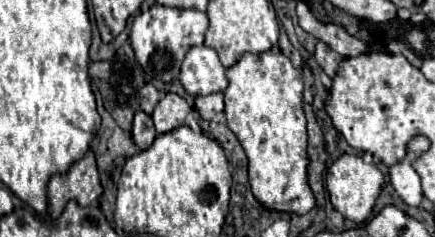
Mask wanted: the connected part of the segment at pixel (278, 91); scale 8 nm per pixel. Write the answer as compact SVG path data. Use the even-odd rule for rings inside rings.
M277 48L269 50L269 52L263 52L263 54L243 54L243 58L227 70L227 78L229 78L229 86L225 90L225 116L227 116L227 126L229 130L239 138L245 154L247 154L247 160L249 160L249 186L251 186L251 192L253 196L257 198L257 202L269 210L275 210L275 212L287 212L287 214L307 214L313 206L315 206L315 196L309 188L309 182L307 182L307 164L309 164L309 158L307 158L307 120L305 120L305 112L303 112L303 78L301 78L301 72L293 68L291 60Z

